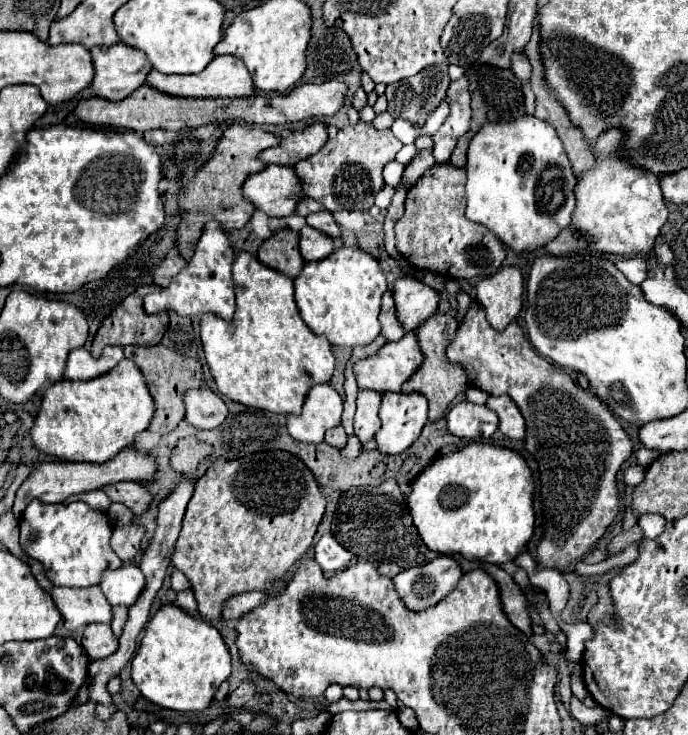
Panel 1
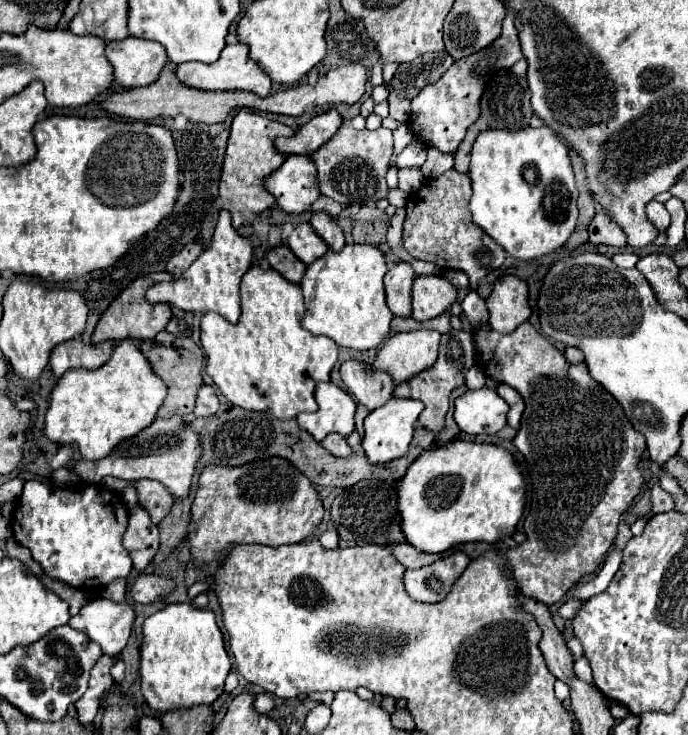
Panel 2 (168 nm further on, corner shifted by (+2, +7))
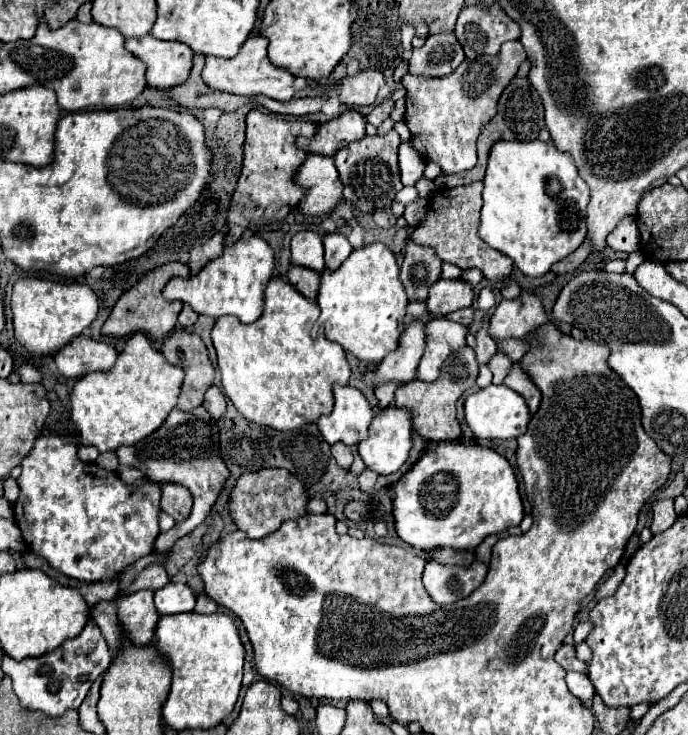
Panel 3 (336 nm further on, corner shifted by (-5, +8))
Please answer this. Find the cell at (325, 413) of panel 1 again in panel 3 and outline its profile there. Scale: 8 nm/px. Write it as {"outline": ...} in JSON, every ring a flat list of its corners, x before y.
{"outline":[[334,386,334,410,318,420,318,428,328,444,344,442,346,446,356,446,368,436,368,426,374,418,372,406,364,394,352,386]]}

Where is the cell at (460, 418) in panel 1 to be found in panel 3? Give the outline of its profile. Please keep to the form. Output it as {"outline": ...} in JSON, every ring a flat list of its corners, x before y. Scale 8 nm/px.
{"outline":[[490,384,488,388,482,388,476,394,472,394,464,404,464,416,466,416,466,422,472,428,474,436,486,438,486,440,518,438,520,434,526,432,526,426,530,422,530,410,526,406,526,400,504,384,502,386]]}

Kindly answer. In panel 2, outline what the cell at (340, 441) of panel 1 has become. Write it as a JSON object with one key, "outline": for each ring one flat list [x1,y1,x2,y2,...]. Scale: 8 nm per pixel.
{"outline":[[339,433,327,435,327,437,321,441,321,445,323,445,329,453,333,453,333,455,339,455,339,457,349,457,349,455,351,455,351,447,349,447,347,441,343,439,343,435,339,435]]}

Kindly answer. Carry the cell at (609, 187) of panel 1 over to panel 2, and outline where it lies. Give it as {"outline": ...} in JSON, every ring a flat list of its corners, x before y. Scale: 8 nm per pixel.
{"outline":[[649,201,647,203,647,207,645,207,645,213,647,213,647,219,659,229,659,231,665,231,667,227,669,227,669,213,667,213,667,209,665,209,665,205,663,203,659,203,659,201]]}

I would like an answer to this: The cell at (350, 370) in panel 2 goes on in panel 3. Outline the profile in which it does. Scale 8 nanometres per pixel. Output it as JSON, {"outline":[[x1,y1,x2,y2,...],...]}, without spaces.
{"outline":[[412,320,402,336,400,336,400,346,386,354,386,358,378,364,374,372,366,372,362,380,368,386,376,386,382,382,410,382,416,378,416,368,422,358,424,346,426,346,426,322,424,320]]}

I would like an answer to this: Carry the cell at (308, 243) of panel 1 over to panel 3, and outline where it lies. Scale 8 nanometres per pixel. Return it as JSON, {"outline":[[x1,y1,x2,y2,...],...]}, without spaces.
{"outline":[[298,232,292,238,292,264,322,272,324,266,324,246,318,232]]}

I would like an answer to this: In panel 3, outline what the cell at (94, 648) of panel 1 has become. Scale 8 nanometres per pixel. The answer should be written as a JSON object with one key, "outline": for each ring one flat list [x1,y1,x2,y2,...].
{"outline":[[138,590,136,594,118,600,118,620,136,646,144,646,154,640,158,618,160,614,154,608,152,590]]}

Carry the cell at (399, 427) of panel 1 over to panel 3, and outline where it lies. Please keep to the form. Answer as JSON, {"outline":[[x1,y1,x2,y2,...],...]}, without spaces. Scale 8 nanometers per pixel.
{"outline":[[384,408,376,414,376,418,370,424,368,438,364,438,358,444,358,454,368,470,374,470,376,474,394,474,408,458,408,452,412,448,412,420,408,410,402,408]]}

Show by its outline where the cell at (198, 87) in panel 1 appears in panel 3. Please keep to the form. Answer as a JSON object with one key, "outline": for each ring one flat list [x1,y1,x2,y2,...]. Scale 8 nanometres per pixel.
{"outline":[[256,36,256,38,248,38,244,42,242,50,234,58,224,60,224,58,206,56,206,66,202,70,202,80,214,90,232,92,232,94,240,94,240,96,264,94,264,96,280,100,280,102,292,100,294,98,294,76,286,68,274,66,268,60,266,48,268,48,268,40,264,36]]}

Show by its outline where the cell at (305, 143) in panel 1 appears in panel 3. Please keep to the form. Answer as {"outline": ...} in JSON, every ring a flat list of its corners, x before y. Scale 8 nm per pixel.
{"outline":[[346,110,338,118,320,124,314,138,298,138,298,148,306,150,308,154,322,154,334,156,338,148,344,148,350,142,356,142,366,136,366,116,356,110]]}

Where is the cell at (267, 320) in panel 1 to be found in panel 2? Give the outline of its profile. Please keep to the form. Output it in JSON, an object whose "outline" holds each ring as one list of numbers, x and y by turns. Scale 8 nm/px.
{"outline":[[251,265,251,269,241,279,241,317,239,317,239,321,229,323,227,319,219,317,217,313,205,313,203,315,203,319,201,319,201,345,207,353,207,373,213,379,213,383,219,387,223,397,227,397,233,405,249,409,249,411,271,411,277,419,293,419,301,411,317,411,317,403,313,399,315,383,317,381,329,381,329,373,331,373,331,369,337,361,337,343,333,343,333,339,319,337,319,335,313,335,311,331,303,329,301,327,303,313,305,313,305,305,303,305,303,295,299,291,297,283,291,283,291,281,283,279,283,275,279,275,275,269,261,269,259,265]]}

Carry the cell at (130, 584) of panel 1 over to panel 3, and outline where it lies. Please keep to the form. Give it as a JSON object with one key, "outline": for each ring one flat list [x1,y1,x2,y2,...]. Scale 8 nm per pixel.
{"outline":[[168,582,154,594,156,610,160,614,182,614,192,612,196,606,196,596,184,582]]}

